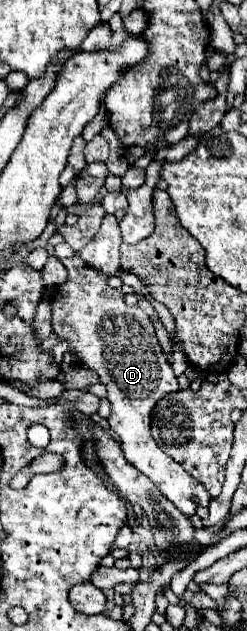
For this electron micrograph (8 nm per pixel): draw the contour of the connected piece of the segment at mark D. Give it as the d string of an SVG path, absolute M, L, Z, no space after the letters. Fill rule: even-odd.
M78 256L62 262L68 270L68 280L52 298L52 324L56 334L60 340L68 340L70 350L80 360L79 364L94 370L100 376L100 382L108 388L106 398L112 404L108 424L120 438L126 460L146 474L182 514L194 516L198 506L208 506L208 490L196 482L180 462L164 454L150 434L150 416L158 400L162 400L164 394L180 390L172 366L156 340L150 318L142 308L126 306L122 292L108 286L108 276L84 264Z

